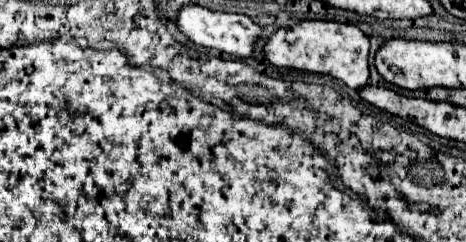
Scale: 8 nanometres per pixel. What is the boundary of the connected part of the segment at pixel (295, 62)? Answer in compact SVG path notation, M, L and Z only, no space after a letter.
M304 20L292 28L280 28L264 46L266 58L280 68L294 68L314 74L328 74L342 80L352 90L360 90L370 82L368 70L368 36L352 24L322 22L322 20Z

